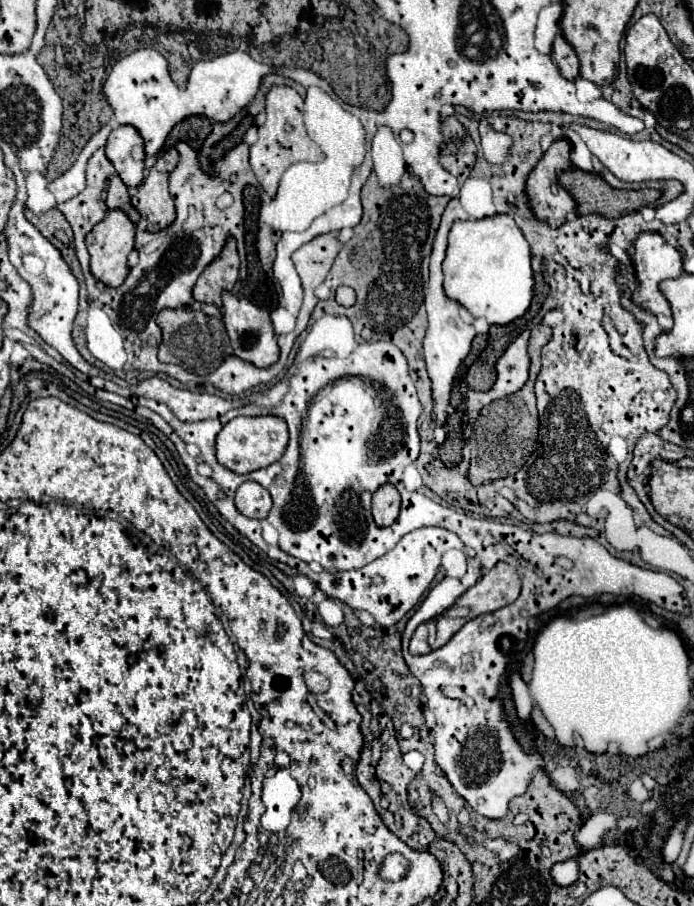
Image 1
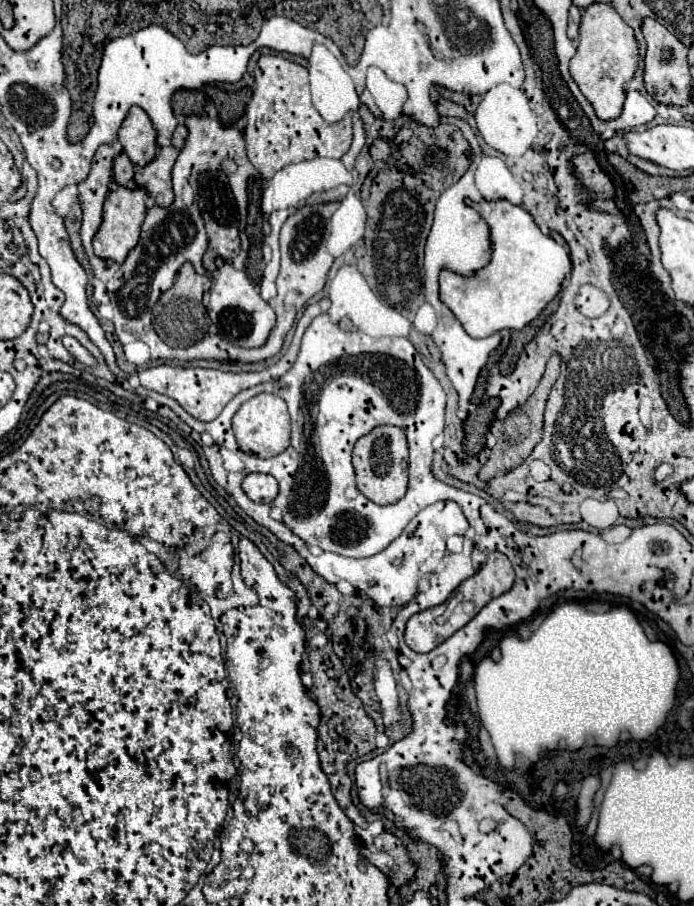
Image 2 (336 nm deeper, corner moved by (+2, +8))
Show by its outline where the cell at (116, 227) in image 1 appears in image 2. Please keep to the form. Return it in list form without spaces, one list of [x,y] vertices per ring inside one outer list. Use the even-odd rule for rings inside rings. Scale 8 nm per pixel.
[[[119,186],[117,190],[109,192],[109,196],[105,198],[105,204],[103,204],[103,222],[97,230],[97,234],[93,236],[93,250],[99,258],[103,258],[103,260],[111,258],[117,264],[125,262],[129,250],[135,248],[135,244],[139,240],[139,230],[141,230],[145,210],[147,210],[145,200],[147,200],[147,194],[141,188],[129,190],[129,188]]]

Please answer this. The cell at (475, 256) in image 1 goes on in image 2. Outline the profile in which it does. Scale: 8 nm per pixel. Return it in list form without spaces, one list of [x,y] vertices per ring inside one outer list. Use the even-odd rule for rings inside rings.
[[[465,200],[465,204],[477,208],[489,226],[491,260],[469,276],[443,270],[439,274],[439,298],[473,338],[485,338],[503,328],[521,330],[557,296],[563,278],[571,270],[569,254],[561,244],[545,236],[521,206],[507,200],[483,200],[479,204]]]

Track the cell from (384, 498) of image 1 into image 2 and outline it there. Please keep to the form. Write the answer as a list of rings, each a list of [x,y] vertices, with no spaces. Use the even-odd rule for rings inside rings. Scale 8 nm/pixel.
[[[379,426],[357,440],[353,450],[357,488],[375,504],[395,504],[407,492],[407,442],[397,426]]]

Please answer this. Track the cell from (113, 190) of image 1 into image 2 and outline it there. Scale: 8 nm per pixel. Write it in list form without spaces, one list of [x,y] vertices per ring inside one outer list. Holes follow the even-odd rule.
[[[119,154],[113,164],[115,182],[121,186],[133,186],[133,174],[135,174],[135,166],[131,164],[131,160],[125,154]]]

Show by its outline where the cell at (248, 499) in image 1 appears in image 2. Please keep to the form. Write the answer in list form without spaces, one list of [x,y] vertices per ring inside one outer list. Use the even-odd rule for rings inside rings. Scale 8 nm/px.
[[[247,474],[243,480],[243,492],[253,502],[269,504],[277,496],[277,480],[269,474]]]

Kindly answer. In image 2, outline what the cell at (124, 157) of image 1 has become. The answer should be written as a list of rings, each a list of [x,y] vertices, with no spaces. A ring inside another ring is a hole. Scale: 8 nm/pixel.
[[[133,106],[119,128],[119,142],[123,146],[123,152],[137,168],[147,166],[155,158],[157,154],[155,136],[157,132],[145,110]]]

